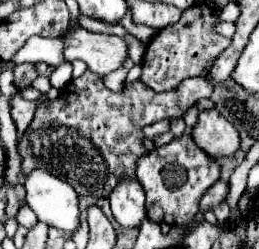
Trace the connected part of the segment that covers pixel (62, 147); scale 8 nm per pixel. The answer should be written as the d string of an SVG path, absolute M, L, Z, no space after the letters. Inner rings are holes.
M84 71L84 75L72 79L60 93L62 95L48 105L40 103L36 107L36 117L18 143L22 171L26 175L34 167L44 165L52 175L66 179L78 195L108 197L122 175L128 175L130 179L136 177L136 161L146 153L142 147L142 127L156 119L182 117L198 99L208 99L212 95L212 85L200 75L184 79L182 87L158 95L142 81L124 81L124 91L114 93L104 85L100 75ZM134 147L136 155L132 153Z

